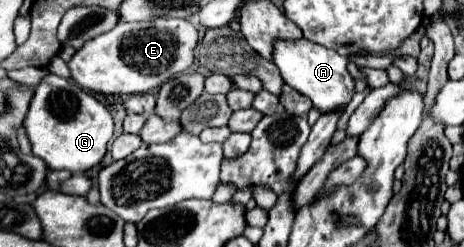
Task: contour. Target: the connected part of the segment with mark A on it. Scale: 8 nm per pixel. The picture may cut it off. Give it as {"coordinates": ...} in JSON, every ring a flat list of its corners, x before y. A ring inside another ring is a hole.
{"coordinates":[[275,40,273,44,273,64,279,68,285,84,307,96,315,108,321,112,337,110,351,102,353,98,353,76,347,70,347,58,335,54,311,40]]}

